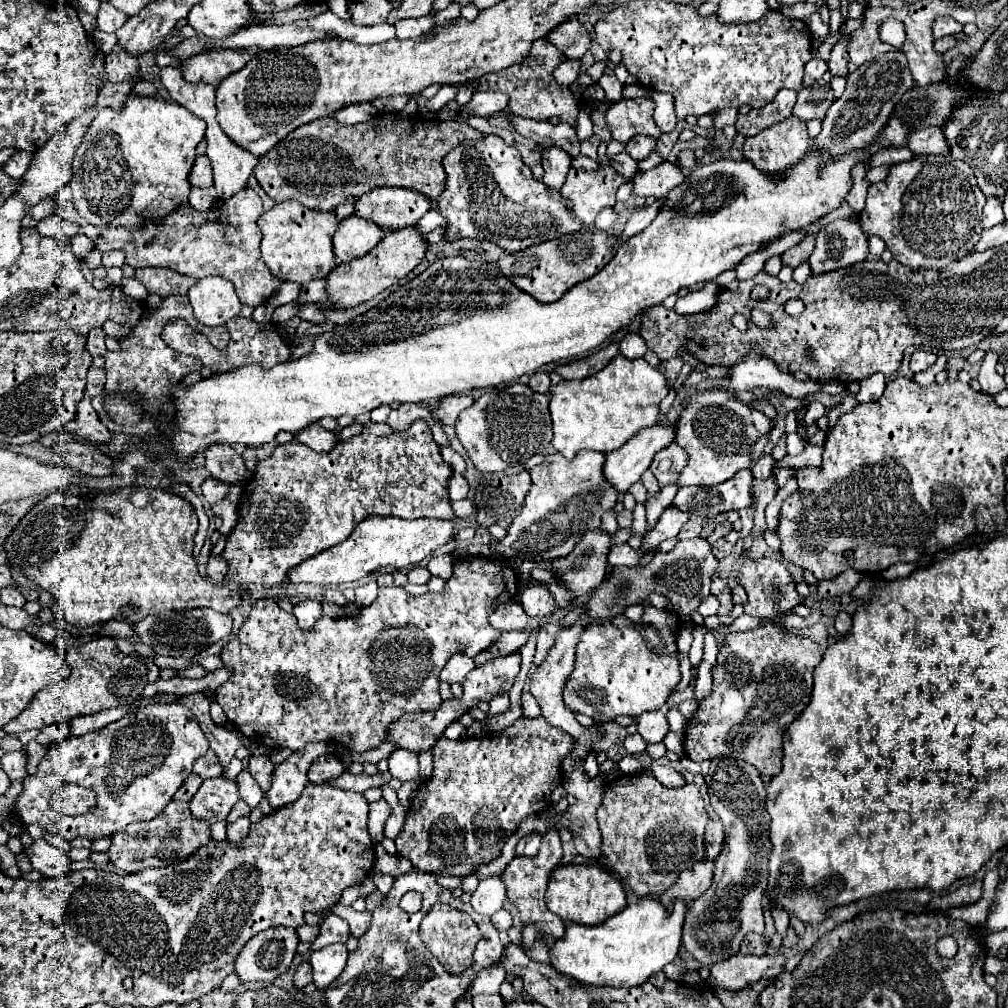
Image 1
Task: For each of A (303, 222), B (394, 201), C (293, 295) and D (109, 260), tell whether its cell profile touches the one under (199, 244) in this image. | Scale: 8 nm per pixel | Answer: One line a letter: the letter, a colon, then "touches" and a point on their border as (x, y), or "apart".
A: touches (261, 253)
B: apart
C: touches (275, 291)
D: touches (118, 248)

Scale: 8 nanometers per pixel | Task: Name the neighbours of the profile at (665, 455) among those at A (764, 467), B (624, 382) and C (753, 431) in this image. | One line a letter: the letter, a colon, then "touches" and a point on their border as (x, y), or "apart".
A: apart
B: apart
C: touches (686, 460)

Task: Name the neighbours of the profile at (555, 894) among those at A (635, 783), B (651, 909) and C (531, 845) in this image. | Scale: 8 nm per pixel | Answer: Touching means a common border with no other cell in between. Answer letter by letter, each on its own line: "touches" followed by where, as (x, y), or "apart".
A: touches (619, 878)
B: touches (596, 924)
C: apart

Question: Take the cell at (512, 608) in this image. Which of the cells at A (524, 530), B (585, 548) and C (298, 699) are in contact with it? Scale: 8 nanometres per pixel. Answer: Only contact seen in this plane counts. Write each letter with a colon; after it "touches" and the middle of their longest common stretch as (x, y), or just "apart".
A: apart
B: apart
C: touches (493, 611)

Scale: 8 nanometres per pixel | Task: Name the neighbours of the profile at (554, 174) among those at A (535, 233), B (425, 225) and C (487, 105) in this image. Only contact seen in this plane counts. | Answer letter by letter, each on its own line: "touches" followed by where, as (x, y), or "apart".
A: touches (549, 185)
B: apart
C: apart

